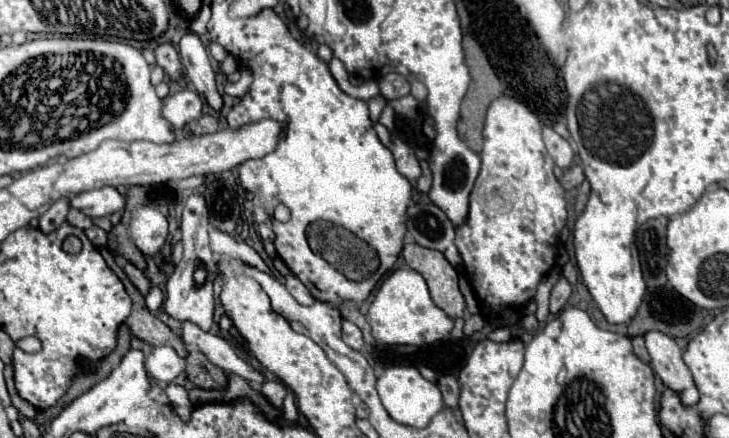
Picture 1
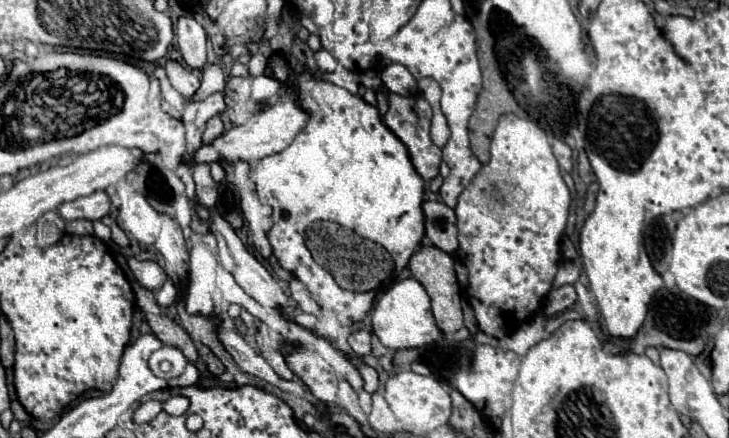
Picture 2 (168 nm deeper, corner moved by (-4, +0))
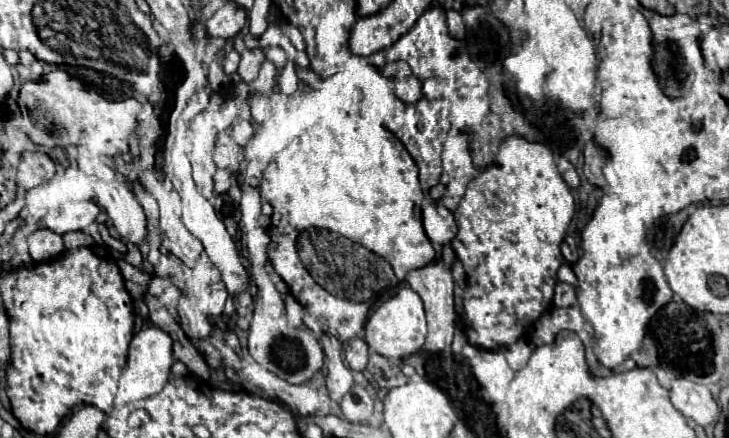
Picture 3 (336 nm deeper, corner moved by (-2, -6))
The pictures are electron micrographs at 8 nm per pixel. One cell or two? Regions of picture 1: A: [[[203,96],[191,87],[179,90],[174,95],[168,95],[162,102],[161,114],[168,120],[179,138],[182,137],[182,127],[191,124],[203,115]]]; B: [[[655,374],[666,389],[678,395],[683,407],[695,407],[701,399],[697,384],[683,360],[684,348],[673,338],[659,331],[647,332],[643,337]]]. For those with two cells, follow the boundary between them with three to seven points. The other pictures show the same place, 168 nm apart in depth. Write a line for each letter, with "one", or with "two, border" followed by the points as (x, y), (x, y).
A: one
B: one

